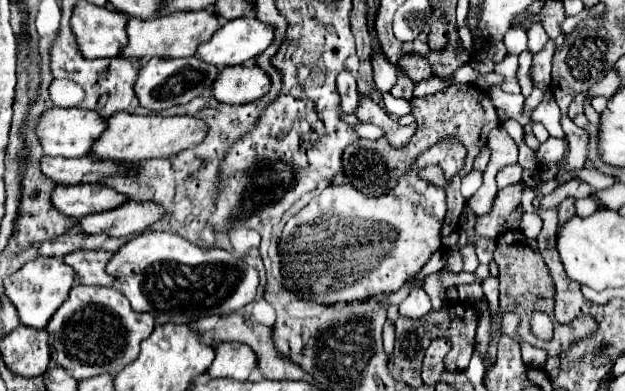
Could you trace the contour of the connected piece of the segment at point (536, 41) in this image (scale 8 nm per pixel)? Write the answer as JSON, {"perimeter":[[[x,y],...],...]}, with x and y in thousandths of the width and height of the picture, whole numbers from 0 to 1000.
{"perimeter":[[[866,56],[846,66],[846,72],[843,72],[843,92],[846,92],[846,128],[850,128],[850,133],[862,133],[862,128],[872,118],[875,97],[878,97],[875,82],[869,77]]]}

